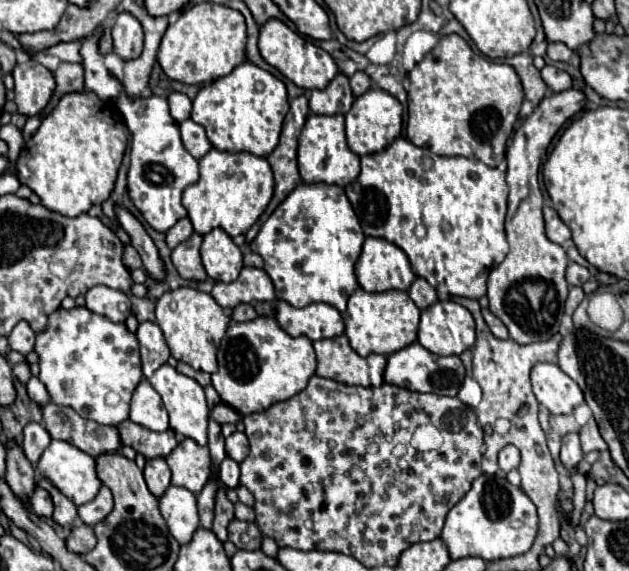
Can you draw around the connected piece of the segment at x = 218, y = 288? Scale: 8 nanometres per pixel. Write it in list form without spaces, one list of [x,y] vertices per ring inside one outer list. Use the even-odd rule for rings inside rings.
[[[243,268],[239,278],[235,282],[217,282],[211,290],[211,296],[223,306],[223,308],[235,308],[241,302],[253,302],[253,300],[275,300],[273,282],[269,276],[259,268]]]

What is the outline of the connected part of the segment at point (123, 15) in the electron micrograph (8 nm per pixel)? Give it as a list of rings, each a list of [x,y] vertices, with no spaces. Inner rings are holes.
[[[119,12],[113,26],[113,46],[115,54],[123,60],[137,58],[143,50],[143,28],[141,22],[131,12]]]

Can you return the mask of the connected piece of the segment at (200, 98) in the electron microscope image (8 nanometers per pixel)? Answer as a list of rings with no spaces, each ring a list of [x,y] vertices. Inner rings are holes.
[[[247,60],[231,74],[199,88],[193,100],[191,118],[205,128],[209,142],[217,150],[251,152],[255,156],[265,158],[277,146],[281,124],[287,112],[289,102],[285,84],[271,72]]]

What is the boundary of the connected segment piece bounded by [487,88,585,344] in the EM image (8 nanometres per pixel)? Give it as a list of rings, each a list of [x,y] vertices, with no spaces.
[[[569,88],[563,92],[547,94],[533,110],[529,118],[517,128],[511,146],[507,148],[507,184],[509,184],[509,208],[505,218],[505,234],[511,246],[509,254],[501,264],[497,264],[487,280],[489,310],[507,326],[513,340],[519,344],[531,344],[539,340],[549,340],[549,336],[559,332],[563,306],[567,298],[569,284],[565,280],[565,270],[569,264],[563,246],[553,244],[545,236],[543,224],[543,196],[539,188],[539,164],[545,148],[551,144],[559,128],[577,112],[585,108],[585,94],[581,90]]]

